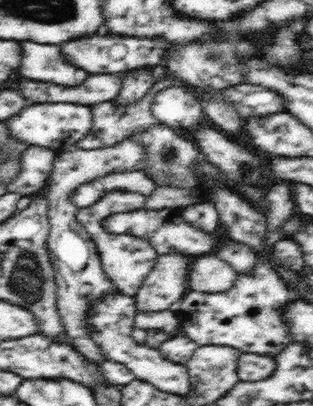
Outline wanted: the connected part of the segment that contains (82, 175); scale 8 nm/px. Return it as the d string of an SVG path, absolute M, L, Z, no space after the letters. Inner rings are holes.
M128 138L112 147L92 150L71 149L68 152L57 154L53 170L49 175L49 183L46 185L48 217L51 225L47 248L55 271L56 308L62 318L67 337L76 351L94 363L101 363L106 359L104 359L102 350L92 340L94 333L85 321L87 311L94 302L101 301L103 295L118 291L115 283L110 281L104 273L96 244L91 240L90 234L84 229L84 226L76 221L78 208L73 202L72 194L79 185L112 172L138 170L147 175L146 164L146 152L143 145Z

